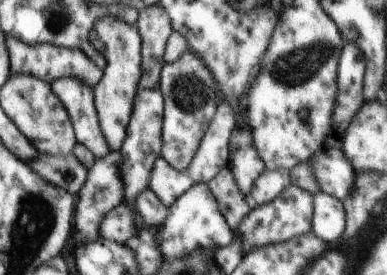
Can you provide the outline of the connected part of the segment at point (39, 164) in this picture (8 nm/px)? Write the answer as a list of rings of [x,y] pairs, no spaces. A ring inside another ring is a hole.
[[[74,153],[66,156],[39,154],[38,159],[27,165],[42,178],[75,196],[81,191],[89,173],[87,166]]]

